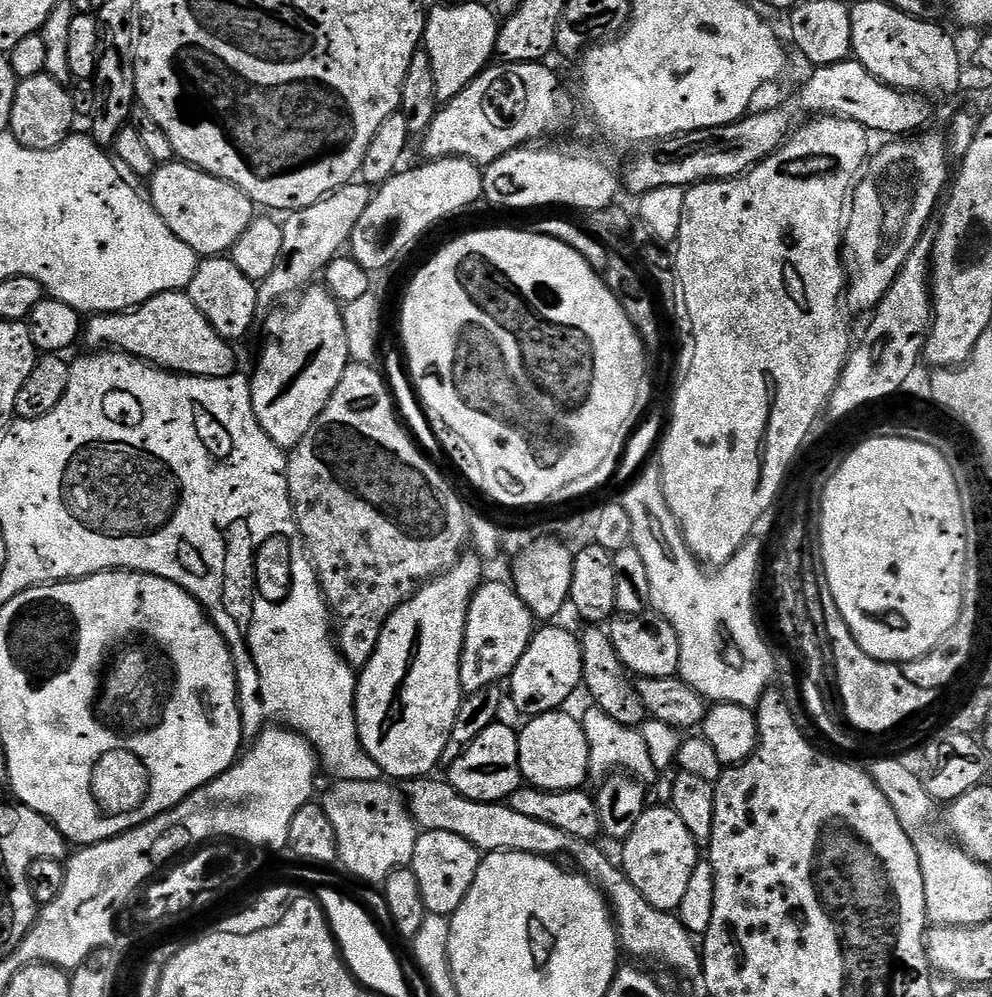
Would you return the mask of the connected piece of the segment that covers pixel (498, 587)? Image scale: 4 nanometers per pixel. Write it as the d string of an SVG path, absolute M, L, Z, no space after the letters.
M481 583L472 596L472 601L468 607L468 617L466 618L466 630L464 631L464 649L460 655L460 684L465 693L474 690L482 690L491 684L500 684L511 677L512 671L522 662L522 654L532 641L534 631L534 617L532 611L522 602L522 598L516 593L515 587L511 583L488 584Z

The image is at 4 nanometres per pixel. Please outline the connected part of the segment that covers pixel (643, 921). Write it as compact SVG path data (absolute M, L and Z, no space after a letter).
M431 775L418 776L414 780L403 781L402 784L402 791L405 800L408 801L408 807L411 808L417 825L423 831L458 834L458 838L466 838L466 842L470 842L484 854L490 852L529 852L535 856L556 858L559 857L559 852L565 852L566 855L573 856L577 864L575 864L575 867L604 893L616 921L616 935L620 941L620 947L627 955L629 952L630 955L641 956L644 960L661 960L662 963L669 964L674 971L681 972L684 976L692 976L695 972L697 975L701 971L701 949L698 947L692 933L686 930L686 926L682 926L679 915L663 912L654 906L650 906L650 902L646 902L646 898L642 898L642 894L634 886L634 882L630 882L630 878L624 872L623 867L617 861L615 864L599 848L599 843L590 840L579 840L570 834L566 834L566 830L558 830L558 826L549 826L547 822L538 822L538 818L529 818L527 814L518 814L518 810L514 810L507 802L499 804L474 802L470 798L458 794L458 790L454 790L454 786L450 786L447 779L432 779L436 778Z

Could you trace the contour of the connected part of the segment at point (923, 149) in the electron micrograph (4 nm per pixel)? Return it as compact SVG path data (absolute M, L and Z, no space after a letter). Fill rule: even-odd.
M927 132L888 142L877 156L875 153L869 159L866 171L855 185L846 213L842 249L850 273L847 307L849 304L865 314L875 309L886 290L890 290L906 258L910 258L910 250L914 250L918 238L929 227L928 219L949 187L949 141L936 132Z

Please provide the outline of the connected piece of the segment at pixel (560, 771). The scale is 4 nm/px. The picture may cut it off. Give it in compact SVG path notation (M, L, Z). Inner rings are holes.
M564 710L543 712L540 716L531 717L524 729L519 729L520 774L533 788L551 792L583 789L584 779L589 779L590 746L586 742L583 723L566 713Z

